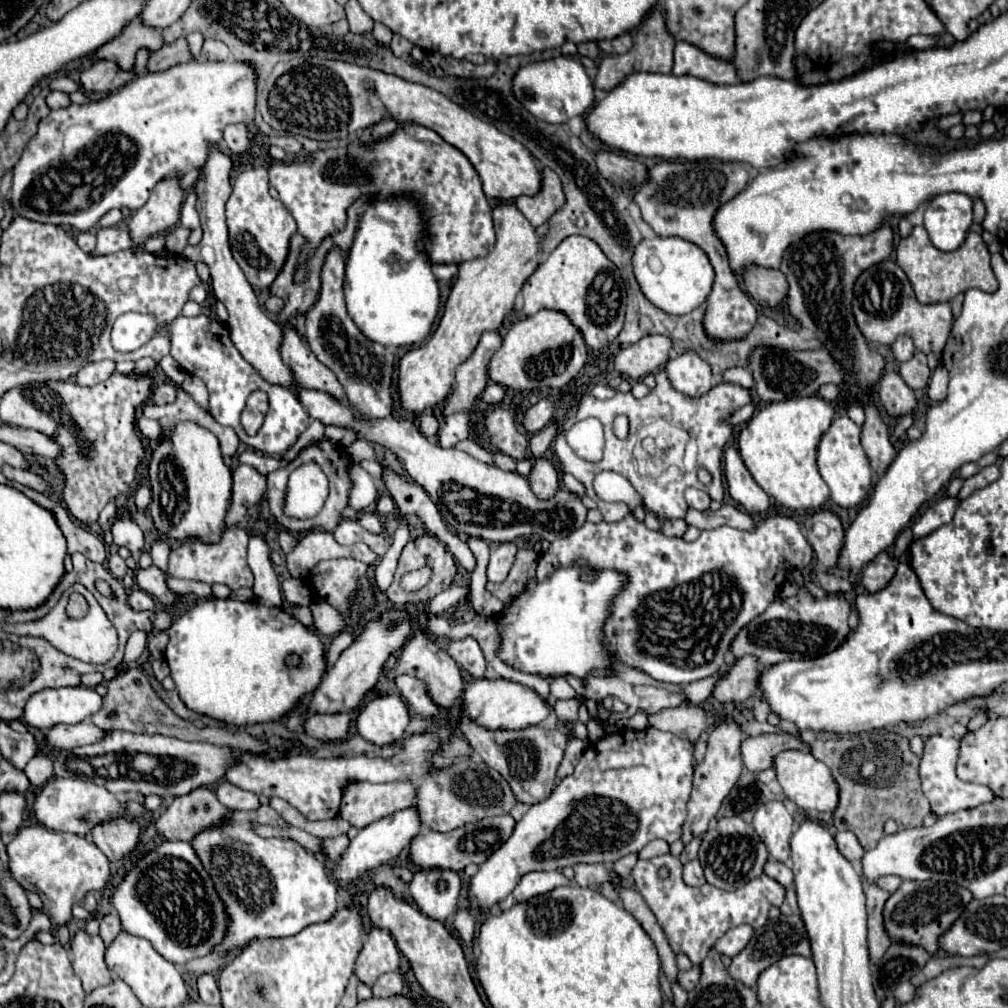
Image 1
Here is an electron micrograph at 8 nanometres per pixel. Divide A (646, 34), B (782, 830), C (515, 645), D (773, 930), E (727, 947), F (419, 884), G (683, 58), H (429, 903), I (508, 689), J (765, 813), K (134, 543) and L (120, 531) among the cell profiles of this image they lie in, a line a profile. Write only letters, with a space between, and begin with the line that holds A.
A
B J
C
D
E
F H
G
I
K L

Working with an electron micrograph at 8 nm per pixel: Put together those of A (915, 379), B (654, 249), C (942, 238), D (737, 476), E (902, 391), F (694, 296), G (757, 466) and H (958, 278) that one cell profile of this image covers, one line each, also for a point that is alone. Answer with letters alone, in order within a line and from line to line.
A
B F
C
D
E
G
H

